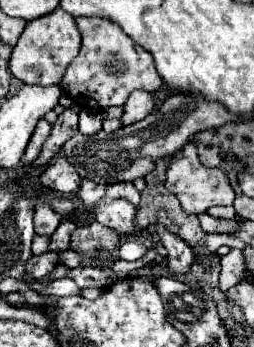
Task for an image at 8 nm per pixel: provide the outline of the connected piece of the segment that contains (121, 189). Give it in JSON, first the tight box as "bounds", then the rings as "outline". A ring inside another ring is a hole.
{"bounds":[101,182,139,206],"outline":[[[121,182],[121,184],[113,184],[105,190],[105,196],[101,198],[101,202],[111,202],[117,198],[125,198],[129,202],[133,202],[135,206],[139,206],[139,192],[135,190],[135,186],[131,182]]]}

